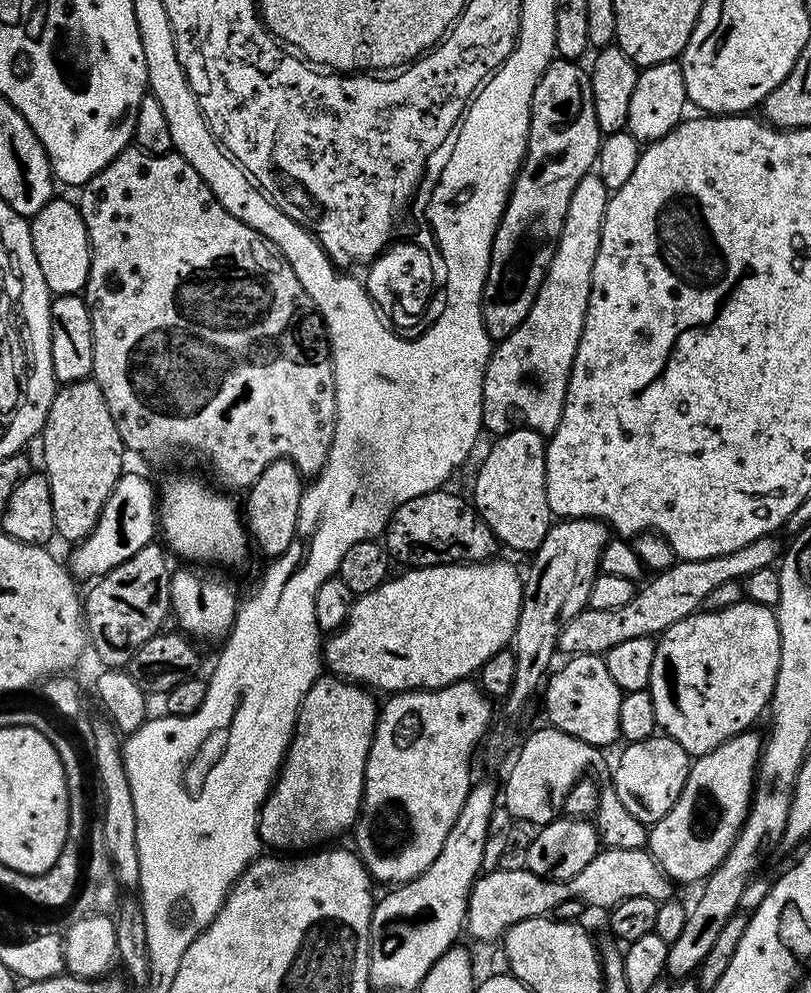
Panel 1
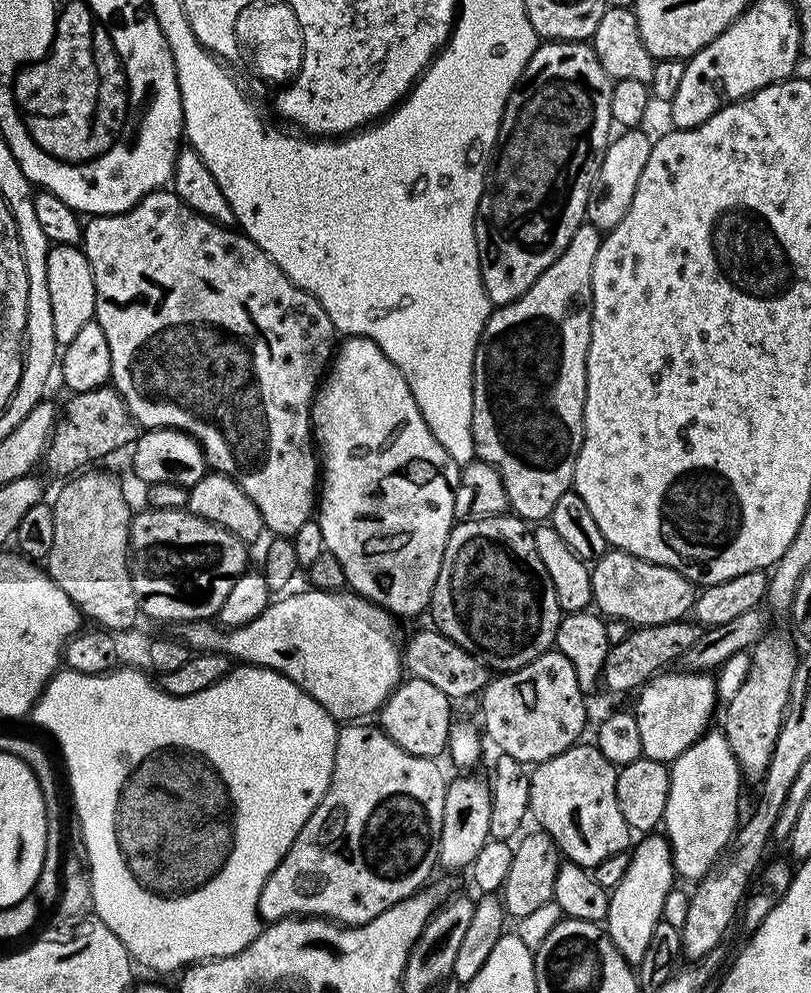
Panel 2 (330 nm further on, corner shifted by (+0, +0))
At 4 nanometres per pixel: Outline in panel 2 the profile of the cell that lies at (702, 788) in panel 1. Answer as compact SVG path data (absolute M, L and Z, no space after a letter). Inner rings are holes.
M648 834L641 840L644 841L636 849L631 849L625 876L611 889L606 921L608 937L614 946L618 946L618 954L622 954L622 958L626 958L626 962L633 966L642 962L650 934L654 934L654 926L658 926L660 921L662 902L666 902L666 894L670 894L677 879L676 868L672 864L672 848L667 839L660 834Z

